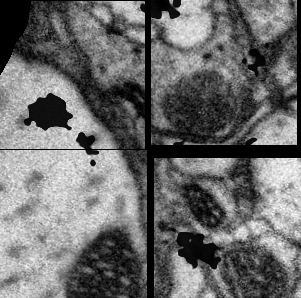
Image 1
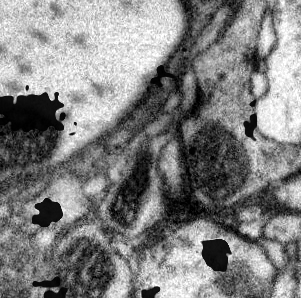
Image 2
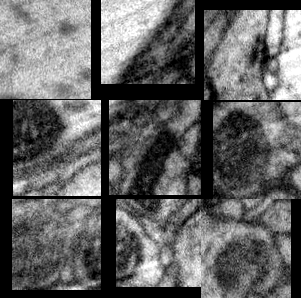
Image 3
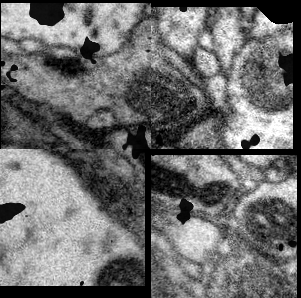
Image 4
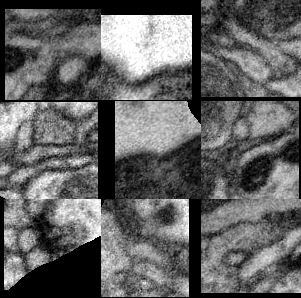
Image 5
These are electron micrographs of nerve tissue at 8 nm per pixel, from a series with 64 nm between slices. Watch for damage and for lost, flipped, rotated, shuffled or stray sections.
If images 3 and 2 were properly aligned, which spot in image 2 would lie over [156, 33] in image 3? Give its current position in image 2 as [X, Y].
[152, 62]

